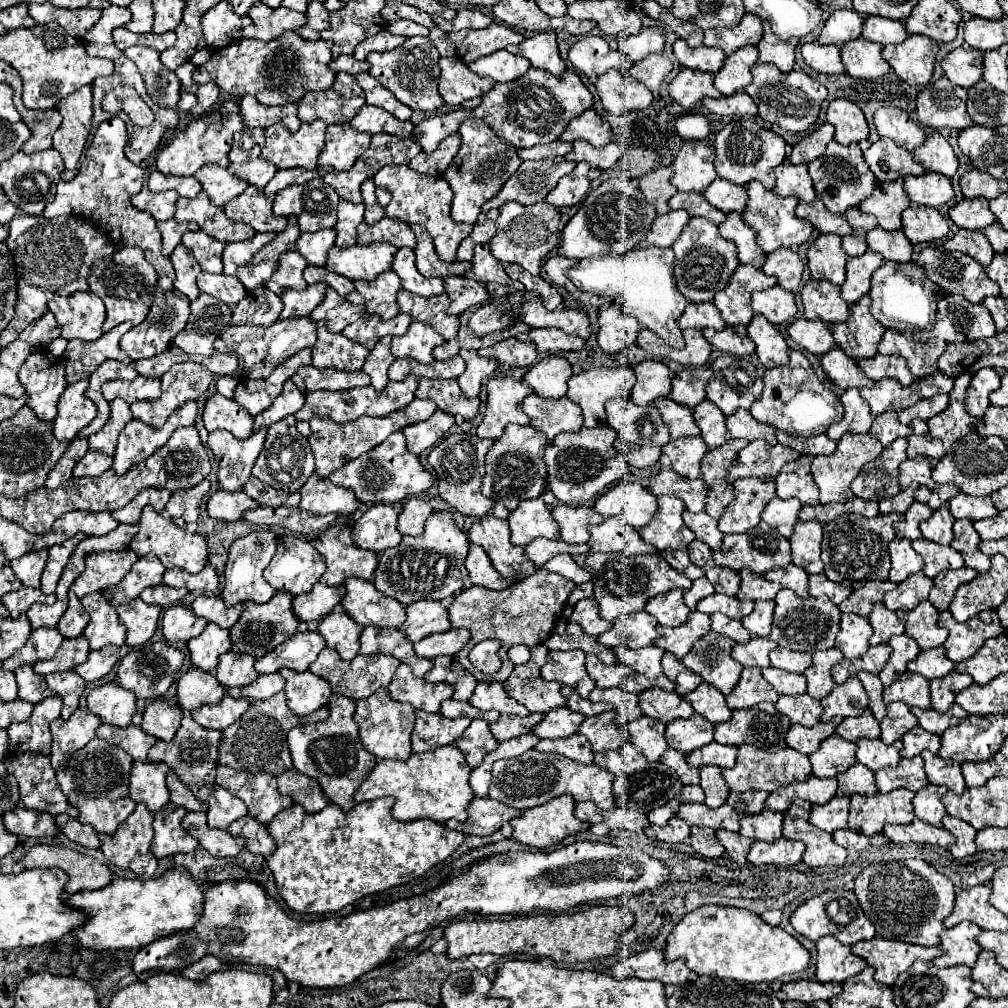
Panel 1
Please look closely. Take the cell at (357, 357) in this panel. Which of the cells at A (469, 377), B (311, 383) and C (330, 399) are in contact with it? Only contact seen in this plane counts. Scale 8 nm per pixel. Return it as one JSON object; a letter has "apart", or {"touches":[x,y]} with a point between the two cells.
{"A":"apart","B":{"touches":[335,369]},"C":"apart"}

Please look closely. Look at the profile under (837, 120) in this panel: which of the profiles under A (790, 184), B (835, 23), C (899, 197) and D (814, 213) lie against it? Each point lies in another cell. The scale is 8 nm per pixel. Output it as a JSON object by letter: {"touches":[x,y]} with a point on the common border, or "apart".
{"A":"apart","B":"apart","C":"apart","D":"apart"}

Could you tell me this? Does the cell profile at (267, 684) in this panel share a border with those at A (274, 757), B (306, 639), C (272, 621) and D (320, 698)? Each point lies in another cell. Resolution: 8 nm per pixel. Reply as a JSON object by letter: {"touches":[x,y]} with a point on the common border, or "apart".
{"A":{"touches":[268,698]},"B":{"touches":[268,673]},"C":"apart","D":{"touches":[283,679]}}

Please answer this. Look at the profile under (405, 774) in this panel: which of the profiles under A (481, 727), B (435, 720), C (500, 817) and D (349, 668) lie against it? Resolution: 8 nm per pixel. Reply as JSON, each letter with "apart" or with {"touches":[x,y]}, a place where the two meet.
{"A":{"touches":[462,755]},"B":{"touches":[432,749]},"C":{"touches":[466,814]},"D":"apart"}

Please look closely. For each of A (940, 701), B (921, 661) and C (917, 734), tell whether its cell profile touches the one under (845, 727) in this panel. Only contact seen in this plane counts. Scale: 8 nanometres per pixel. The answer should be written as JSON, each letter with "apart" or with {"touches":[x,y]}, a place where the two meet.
{"A":"apart","B":"apart","C":"apart"}

